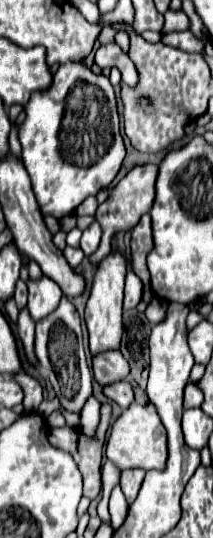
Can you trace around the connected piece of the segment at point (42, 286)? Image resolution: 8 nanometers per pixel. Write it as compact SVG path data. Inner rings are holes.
M42 276L40 280L28 280L28 312L34 322L50 316L60 304L60 298L62 290L54 280L46 276Z

